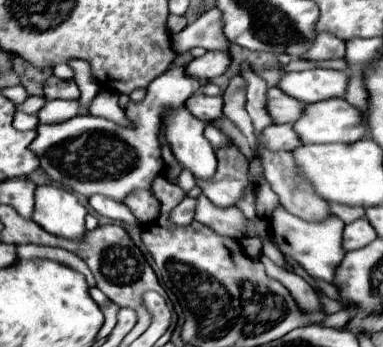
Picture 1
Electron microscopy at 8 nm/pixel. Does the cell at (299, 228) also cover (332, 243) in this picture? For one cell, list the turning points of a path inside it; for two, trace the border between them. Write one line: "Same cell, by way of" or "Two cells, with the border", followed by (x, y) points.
Same cell, by way of (316, 234)

